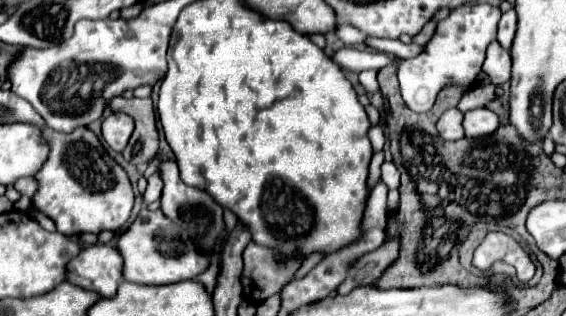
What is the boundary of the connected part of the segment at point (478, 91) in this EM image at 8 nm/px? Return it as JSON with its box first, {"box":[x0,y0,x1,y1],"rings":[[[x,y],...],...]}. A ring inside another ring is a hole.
{"box":[459,84,495,112],"rings":[[[489,84],[489,86],[473,86],[471,90],[467,90],[459,102],[459,110],[463,112],[469,112],[473,108],[481,108],[481,106],[487,106],[491,100],[495,98],[495,86]]]}

